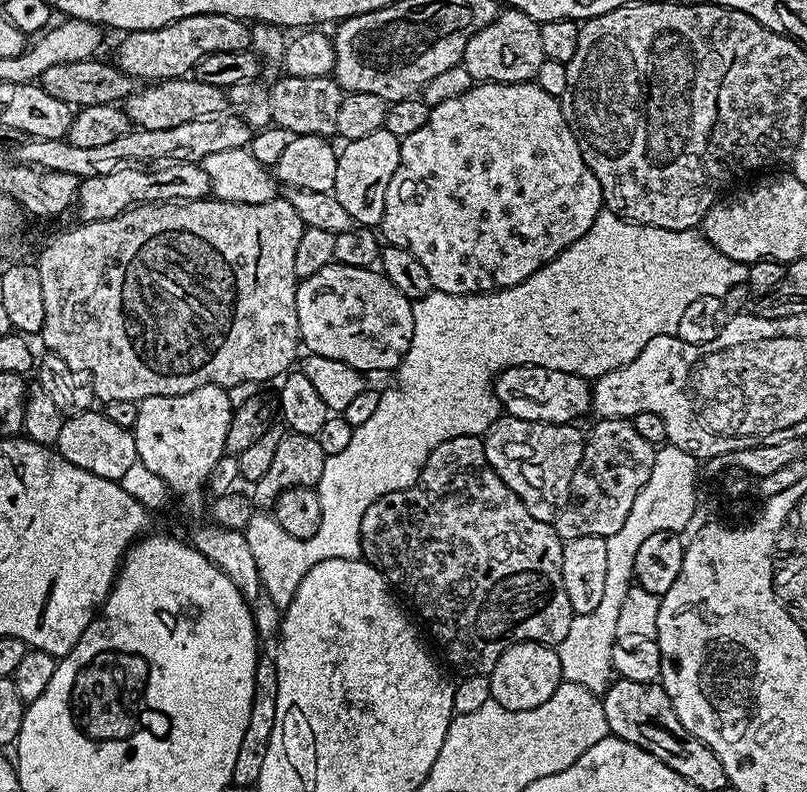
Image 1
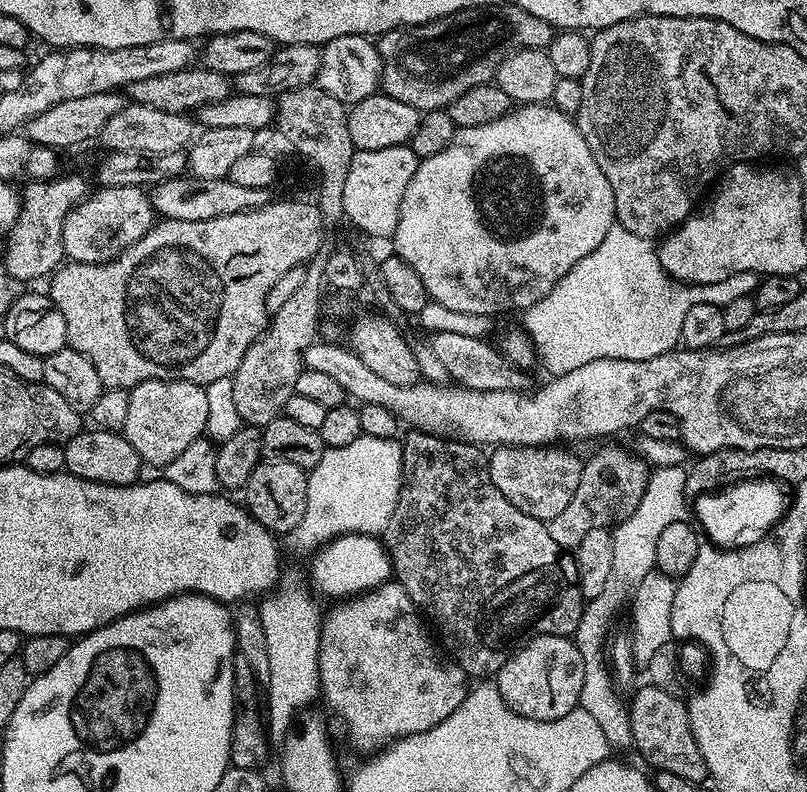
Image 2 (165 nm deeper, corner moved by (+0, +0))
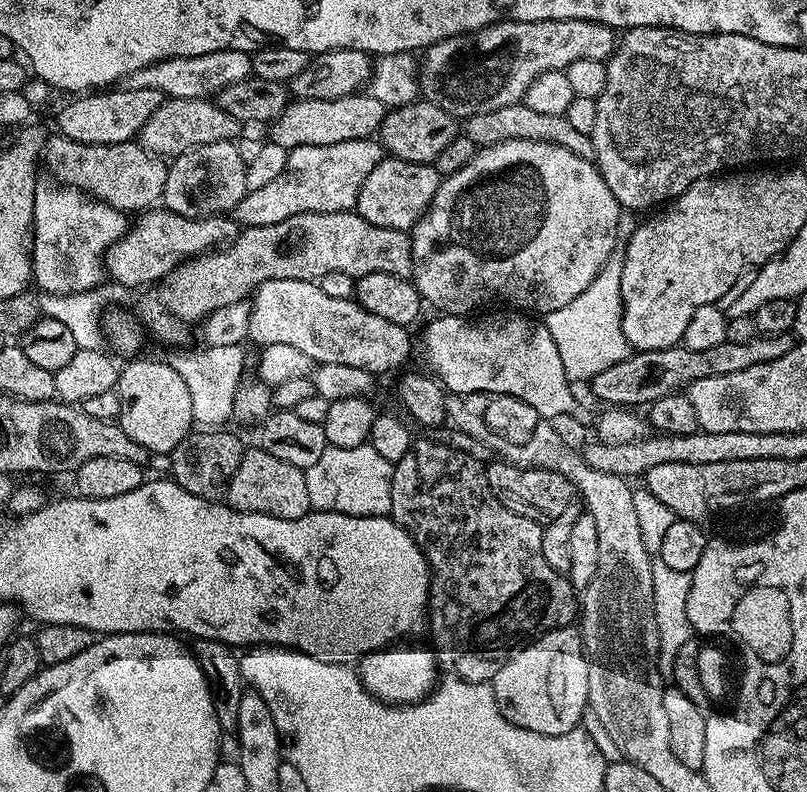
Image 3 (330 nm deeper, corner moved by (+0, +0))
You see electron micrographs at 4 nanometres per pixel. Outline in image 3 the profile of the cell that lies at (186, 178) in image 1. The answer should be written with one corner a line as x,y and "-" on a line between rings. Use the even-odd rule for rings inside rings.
379,139
334,142
334,146
298,146
289,151
286,168
259,190
248,190
230,215
244,228
274,226
298,214
334,214
355,209
362,182
386,158

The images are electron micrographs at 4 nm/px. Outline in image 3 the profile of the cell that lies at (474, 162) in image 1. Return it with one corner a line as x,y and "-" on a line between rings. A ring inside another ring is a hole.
507,140
501,144
495,144
489,148
480,148
462,170
441,179
438,190
430,202
419,222
410,230
412,237
412,275
410,277
415,284
421,301
425,305
433,304
440,314
449,316
468,316
475,308
483,304
509,304
509,309
519,310
524,314
547,314
554,310
562,310
594,282
594,278
606,266
608,260
613,259
618,241
618,222
620,221
621,206
610,194
610,186
602,178
600,169
593,161
582,158
570,150
566,150
557,144
550,142
534,142
533,140

